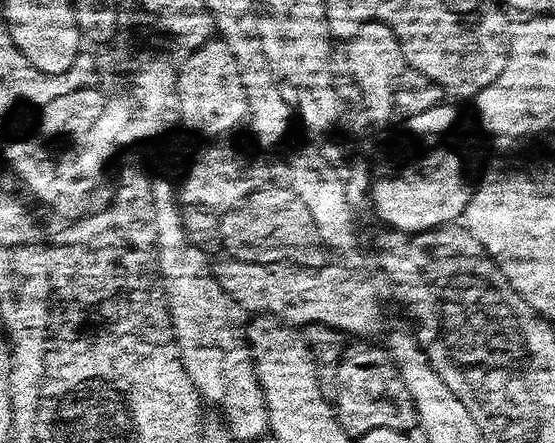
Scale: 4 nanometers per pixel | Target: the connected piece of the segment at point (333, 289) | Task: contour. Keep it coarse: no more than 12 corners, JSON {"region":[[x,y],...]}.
{"region":[[229,258],[218,284],[250,314],[370,338],[378,304],[346,266]]}

